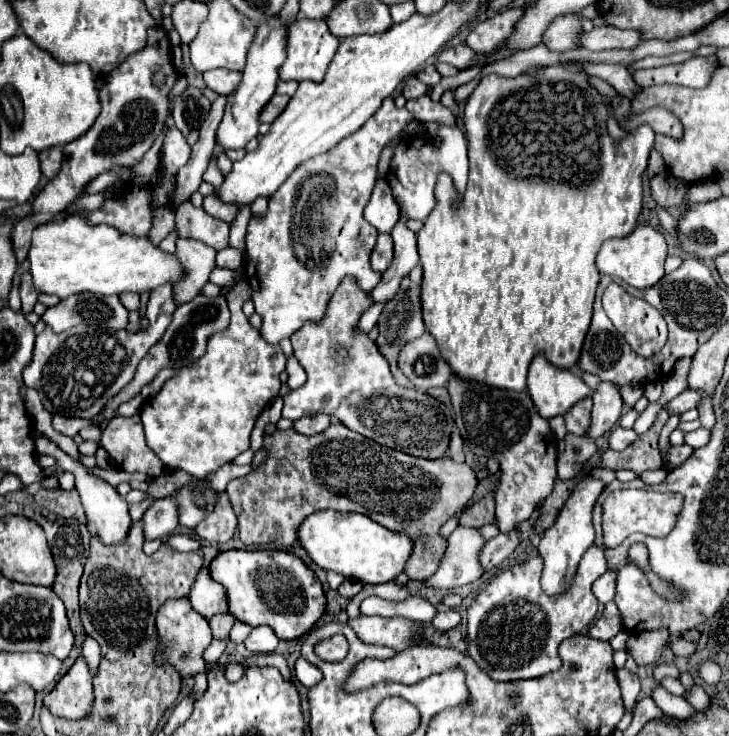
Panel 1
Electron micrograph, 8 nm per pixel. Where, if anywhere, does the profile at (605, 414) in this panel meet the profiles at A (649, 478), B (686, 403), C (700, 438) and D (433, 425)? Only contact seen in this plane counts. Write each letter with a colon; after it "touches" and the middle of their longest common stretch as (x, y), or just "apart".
A: apart
B: apart
C: apart
D: apart

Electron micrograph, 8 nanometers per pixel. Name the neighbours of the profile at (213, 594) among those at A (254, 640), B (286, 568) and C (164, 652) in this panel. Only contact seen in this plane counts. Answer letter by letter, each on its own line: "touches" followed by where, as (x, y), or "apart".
A: apart
B: touches (222, 586)
C: touches (195, 610)

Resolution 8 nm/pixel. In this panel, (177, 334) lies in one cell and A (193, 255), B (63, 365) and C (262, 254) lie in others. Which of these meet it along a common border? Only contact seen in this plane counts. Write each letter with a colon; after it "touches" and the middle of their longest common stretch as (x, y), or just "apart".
A: touches (189, 300)
B: touches (138, 363)
C: apart

